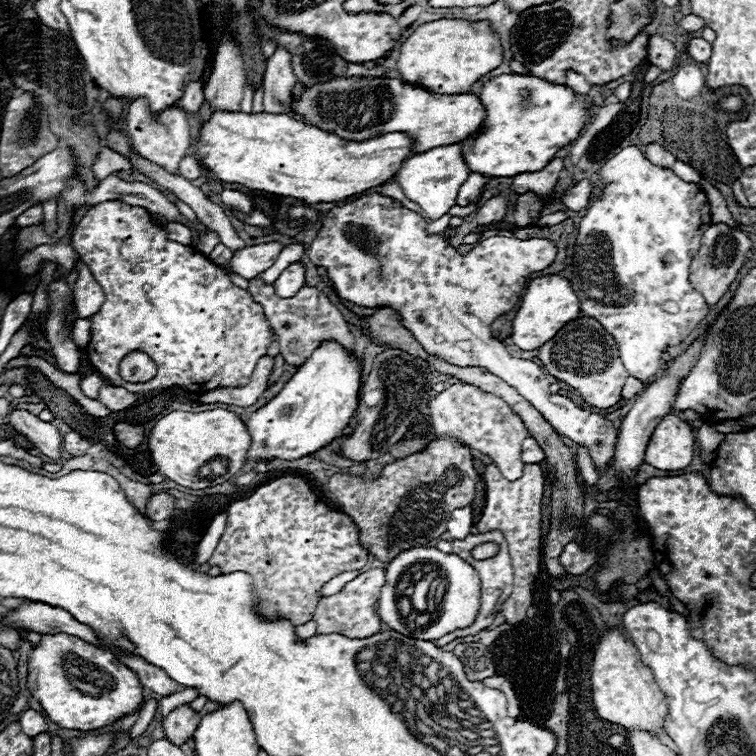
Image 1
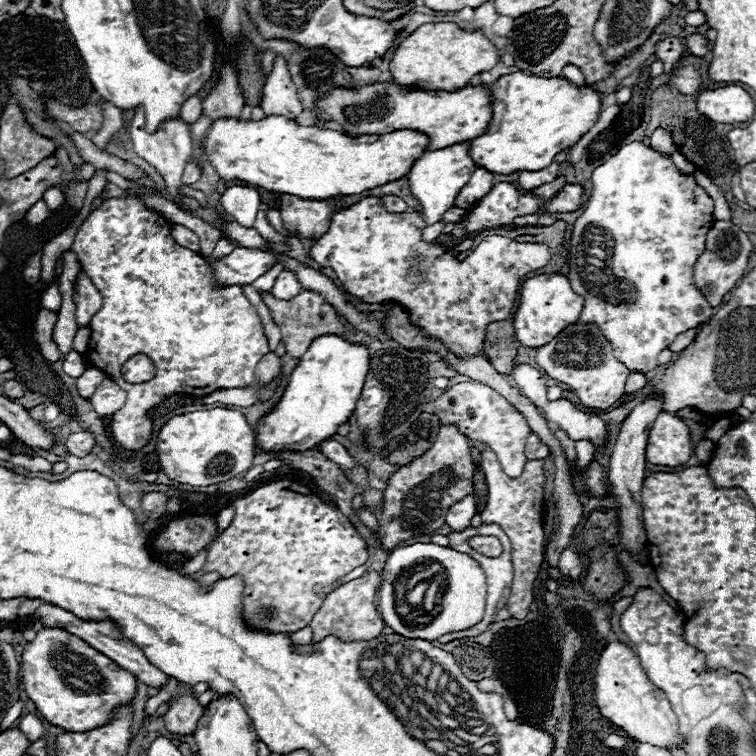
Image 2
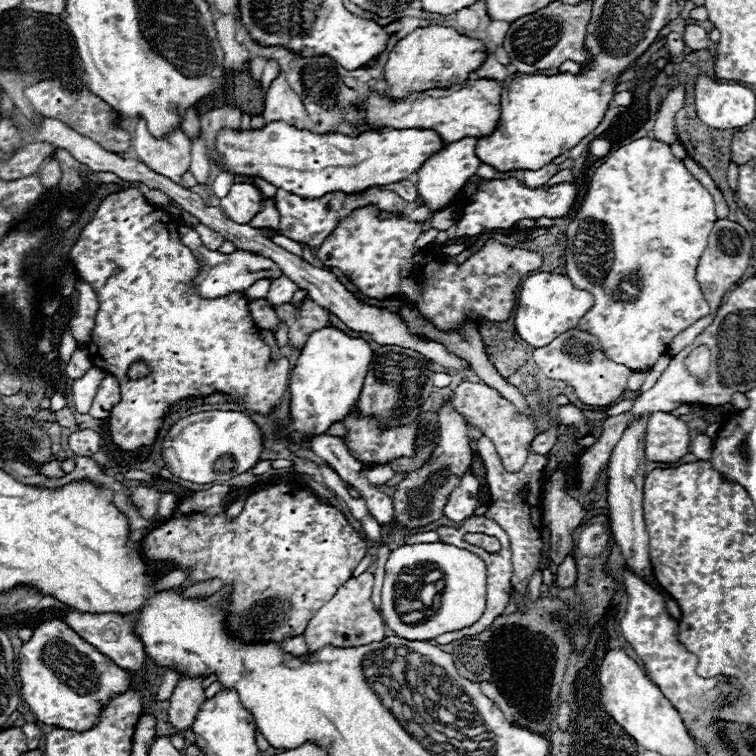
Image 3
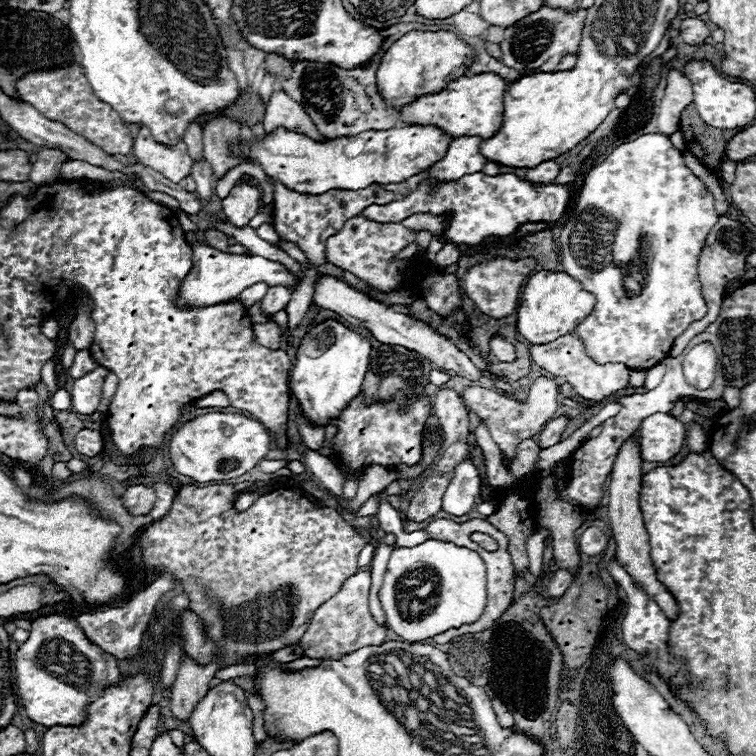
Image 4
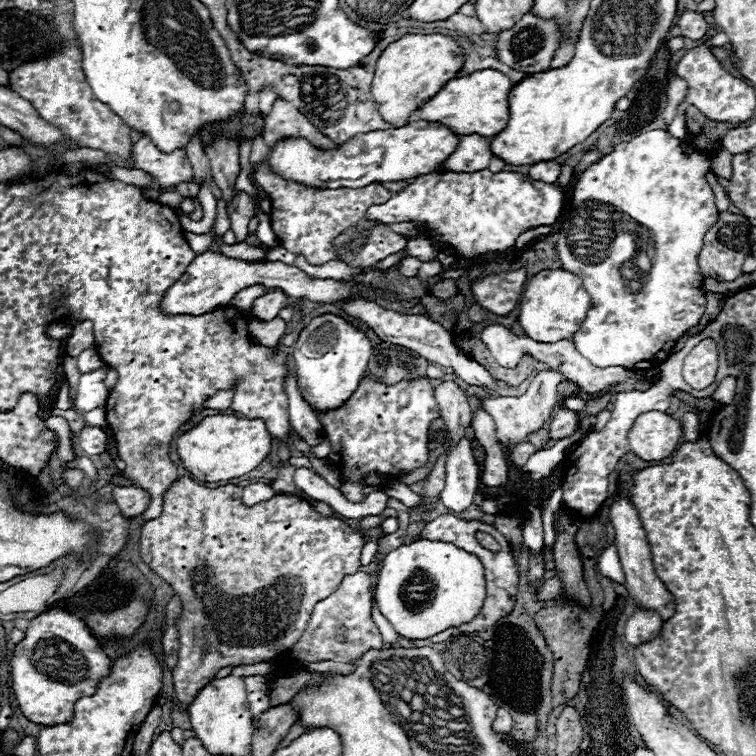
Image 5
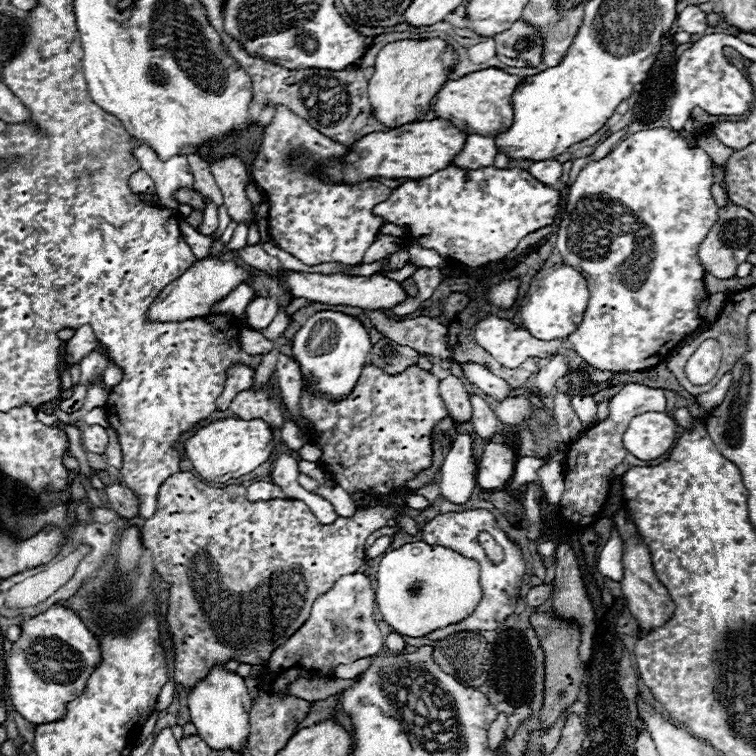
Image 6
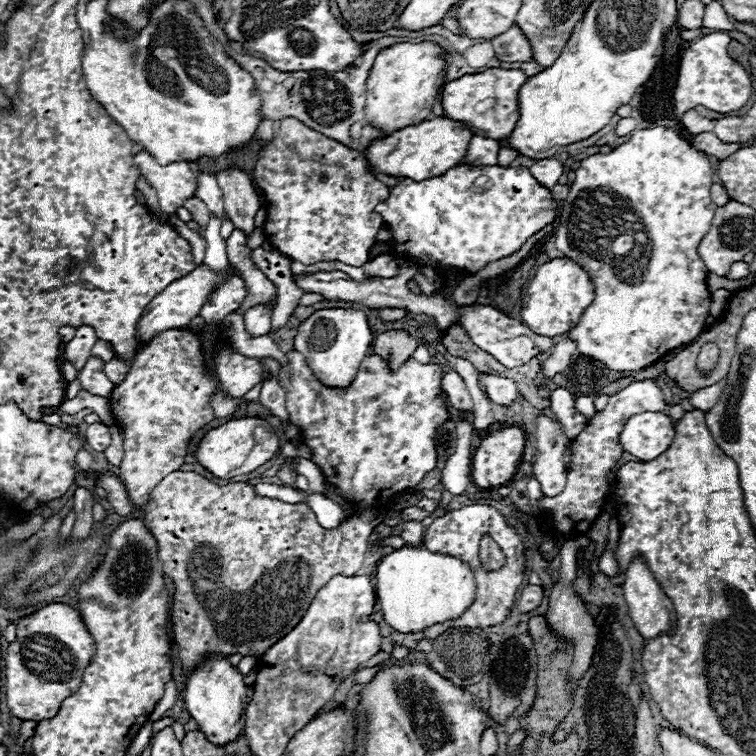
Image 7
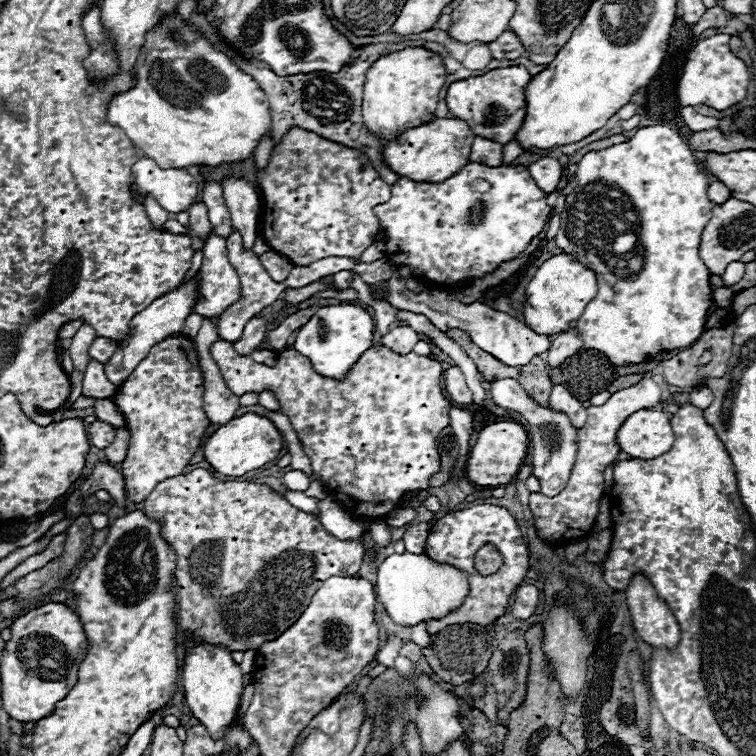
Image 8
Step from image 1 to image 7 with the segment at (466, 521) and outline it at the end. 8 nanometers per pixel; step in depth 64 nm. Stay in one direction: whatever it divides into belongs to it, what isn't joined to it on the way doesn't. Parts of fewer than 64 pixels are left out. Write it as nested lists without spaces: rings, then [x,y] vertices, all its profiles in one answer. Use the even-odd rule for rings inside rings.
[[[464,416],[454,418],[456,422],[456,450],[448,456],[442,470],[442,488],[454,496],[466,494],[472,484],[472,424]]]

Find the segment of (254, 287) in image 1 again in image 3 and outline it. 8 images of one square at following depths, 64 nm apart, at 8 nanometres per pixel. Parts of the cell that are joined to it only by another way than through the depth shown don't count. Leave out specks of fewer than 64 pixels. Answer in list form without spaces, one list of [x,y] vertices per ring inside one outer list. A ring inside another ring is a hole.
[[[310,296],[304,298],[300,308],[294,308],[292,304],[280,304],[274,308],[276,316],[280,322],[284,322],[288,326],[288,342],[292,344],[292,348],[302,350],[304,344],[308,342],[308,336],[316,330],[328,328],[332,326],[330,318],[328,318],[328,310],[318,306]]]

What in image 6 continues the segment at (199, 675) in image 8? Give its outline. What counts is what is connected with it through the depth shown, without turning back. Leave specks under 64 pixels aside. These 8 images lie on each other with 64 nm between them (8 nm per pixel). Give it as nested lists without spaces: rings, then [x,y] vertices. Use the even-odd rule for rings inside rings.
[[[214,666],[214,670],[202,680],[190,694],[188,694],[188,710],[192,724],[196,726],[196,734],[212,748],[212,750],[234,750],[244,752],[248,744],[250,724],[248,724],[248,712],[250,712],[250,696],[244,684],[244,678],[226,672],[224,666]]]

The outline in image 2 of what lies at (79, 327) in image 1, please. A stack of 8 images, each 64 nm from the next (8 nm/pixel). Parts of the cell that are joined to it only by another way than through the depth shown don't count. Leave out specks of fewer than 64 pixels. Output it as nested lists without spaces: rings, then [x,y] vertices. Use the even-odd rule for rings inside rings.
[[[82,326],[82,328],[78,328],[78,332],[74,334],[72,348],[74,348],[76,352],[86,352],[86,348],[88,348],[88,340],[90,340],[90,328]]]

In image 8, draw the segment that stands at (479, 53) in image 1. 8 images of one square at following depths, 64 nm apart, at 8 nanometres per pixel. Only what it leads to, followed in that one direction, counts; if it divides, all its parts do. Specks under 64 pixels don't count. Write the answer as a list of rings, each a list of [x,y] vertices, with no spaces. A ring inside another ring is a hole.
[[[406,46],[404,50],[380,56],[368,68],[364,82],[362,120],[366,128],[384,140],[392,140],[406,128],[430,122],[438,104],[438,92],[444,84],[444,74],[442,58],[428,48]]]

